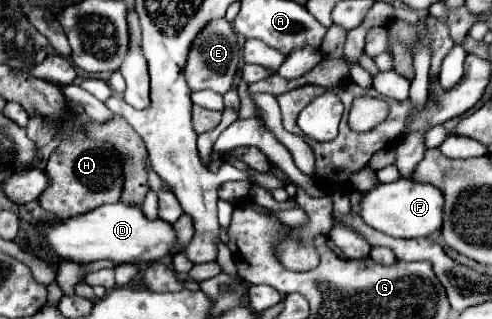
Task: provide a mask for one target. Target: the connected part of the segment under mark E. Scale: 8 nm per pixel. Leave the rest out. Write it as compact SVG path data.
M221 17L221 19L213 19L209 21L195 37L189 55L187 55L187 63L185 63L185 79L191 91L201 91L201 89L211 89L217 93L227 93L231 89L231 81L233 75L237 73L241 63L241 45L239 45L239 35L235 33L235 29L231 27L231 23Z

